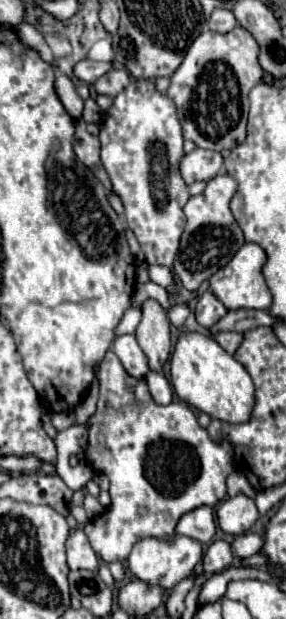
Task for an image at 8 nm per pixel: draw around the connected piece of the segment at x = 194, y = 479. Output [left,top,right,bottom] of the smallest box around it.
[84,351,234,563]

